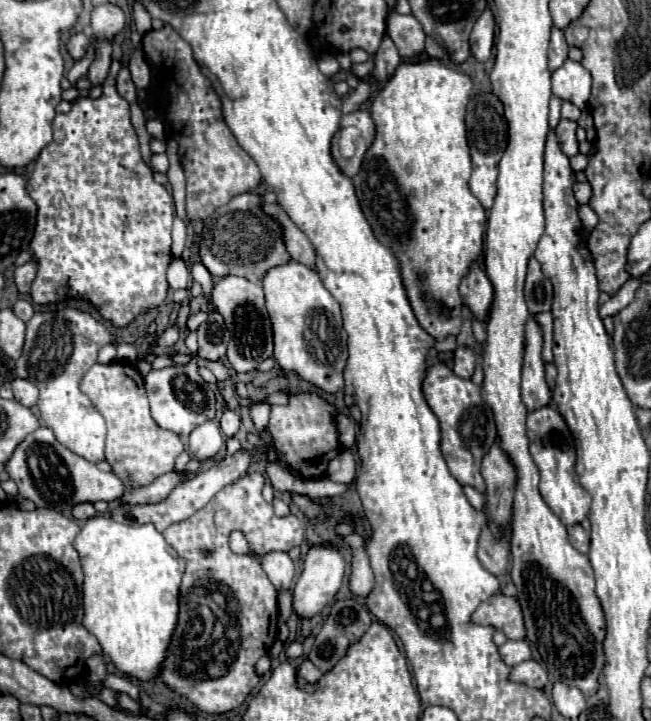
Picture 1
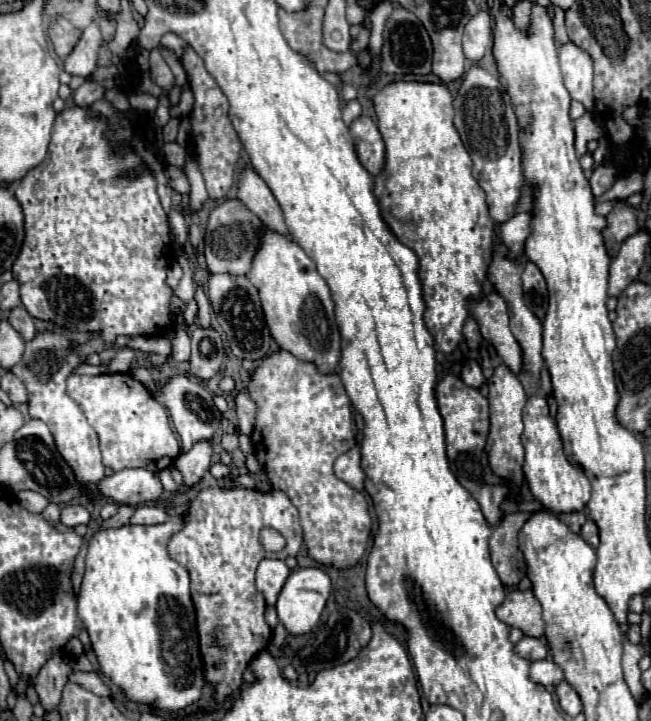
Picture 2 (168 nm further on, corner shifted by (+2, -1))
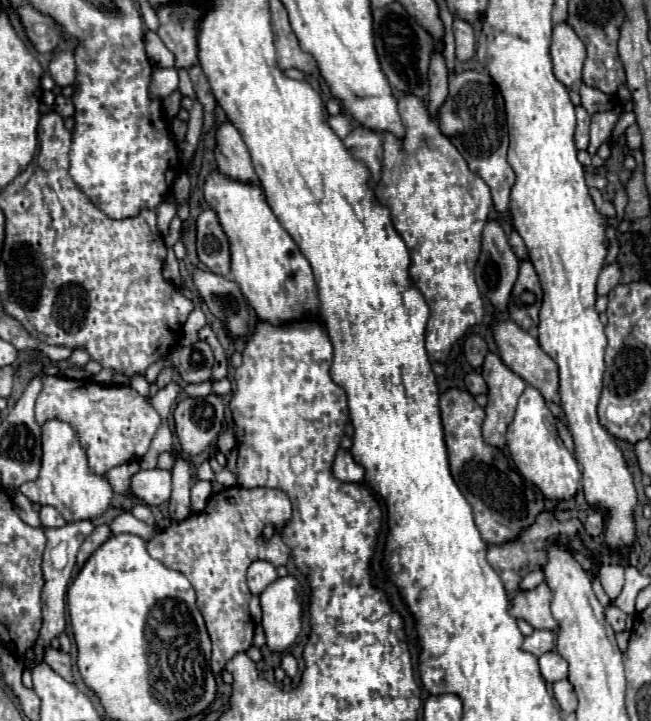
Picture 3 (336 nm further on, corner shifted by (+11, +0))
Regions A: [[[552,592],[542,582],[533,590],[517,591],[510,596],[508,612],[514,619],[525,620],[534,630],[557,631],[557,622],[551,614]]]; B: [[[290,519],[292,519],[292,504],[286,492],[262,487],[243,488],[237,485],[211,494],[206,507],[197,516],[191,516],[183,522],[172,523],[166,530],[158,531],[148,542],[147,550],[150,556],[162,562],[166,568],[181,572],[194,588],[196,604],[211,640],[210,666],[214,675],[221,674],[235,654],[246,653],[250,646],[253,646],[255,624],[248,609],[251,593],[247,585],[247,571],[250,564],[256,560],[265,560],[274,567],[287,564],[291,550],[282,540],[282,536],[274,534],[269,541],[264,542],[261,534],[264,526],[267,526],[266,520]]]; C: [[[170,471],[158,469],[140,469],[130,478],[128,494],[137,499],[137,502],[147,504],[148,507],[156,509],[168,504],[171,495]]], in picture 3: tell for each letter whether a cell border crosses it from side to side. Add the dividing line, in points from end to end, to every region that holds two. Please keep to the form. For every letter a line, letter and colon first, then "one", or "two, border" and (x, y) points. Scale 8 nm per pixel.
A: one
B: one
C: one

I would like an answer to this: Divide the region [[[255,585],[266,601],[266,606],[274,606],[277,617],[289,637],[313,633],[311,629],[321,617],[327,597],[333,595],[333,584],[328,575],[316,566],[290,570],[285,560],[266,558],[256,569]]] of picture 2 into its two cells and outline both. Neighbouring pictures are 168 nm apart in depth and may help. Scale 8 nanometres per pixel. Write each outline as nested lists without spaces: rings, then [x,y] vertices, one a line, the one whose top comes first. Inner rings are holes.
[[[266,558],[256,569],[255,585],[266,601],[266,606],[275,606],[281,588],[288,581],[291,570],[285,560]]]
[[[316,566],[307,568],[296,568],[291,570],[288,581],[281,588],[281,592],[277,596],[274,608],[277,610],[277,617],[282,623],[285,631],[289,633],[289,637],[305,635],[313,633],[311,629],[315,627],[315,623],[321,617],[321,611],[327,603],[327,597],[331,599],[333,595],[333,584],[328,575]]]

